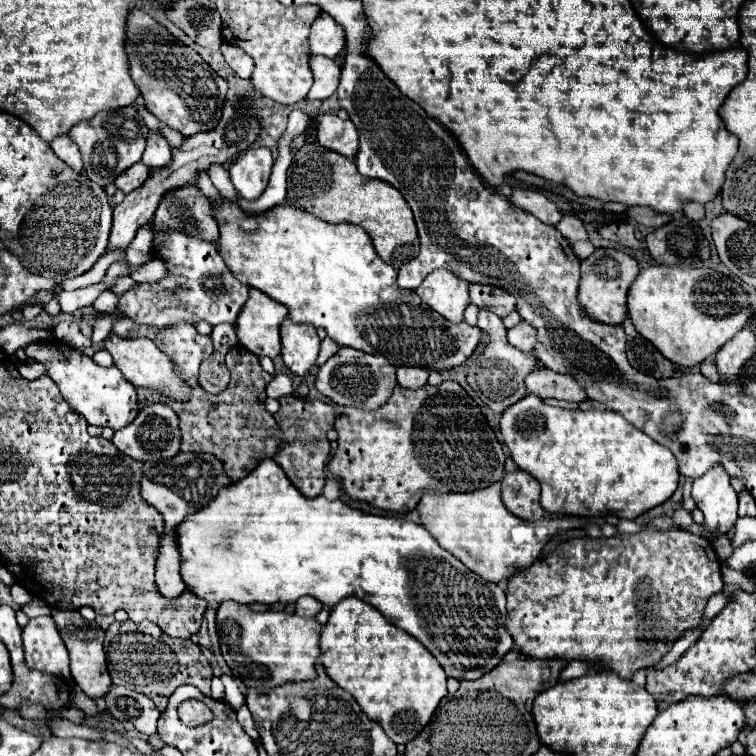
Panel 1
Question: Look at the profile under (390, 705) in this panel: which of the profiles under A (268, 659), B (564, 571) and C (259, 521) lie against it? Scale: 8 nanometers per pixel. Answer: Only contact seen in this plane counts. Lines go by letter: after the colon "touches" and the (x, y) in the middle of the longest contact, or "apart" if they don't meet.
A: touches (318, 644)
B: apart
C: touches (395, 626)

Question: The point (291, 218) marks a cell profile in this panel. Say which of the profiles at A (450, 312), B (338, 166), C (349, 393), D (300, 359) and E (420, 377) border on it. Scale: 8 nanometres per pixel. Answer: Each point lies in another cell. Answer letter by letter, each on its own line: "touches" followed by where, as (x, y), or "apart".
A: touches (435, 310)
B: touches (345, 222)
C: touches (371, 354)
D: touches (302, 322)
E: touches (414, 366)

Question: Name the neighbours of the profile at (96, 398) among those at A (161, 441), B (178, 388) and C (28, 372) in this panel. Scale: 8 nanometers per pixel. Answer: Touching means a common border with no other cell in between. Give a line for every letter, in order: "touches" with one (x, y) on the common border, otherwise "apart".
A: touches (129, 424)
B: touches (123, 376)
C: touches (42, 365)

